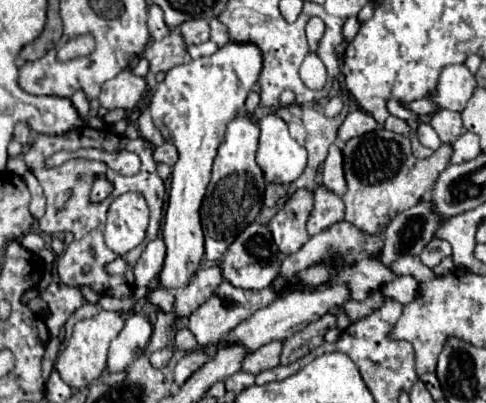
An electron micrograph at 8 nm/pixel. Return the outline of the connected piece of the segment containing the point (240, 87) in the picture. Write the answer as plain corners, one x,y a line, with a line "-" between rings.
227,42
207,58
189,60
187,64
171,68
151,96
149,112
153,116
153,124
163,134
165,142
175,144
179,152
179,160
173,166
171,174
165,224
161,228
163,240
167,244
167,258
159,280
165,288
187,286
189,278
201,266
205,248
199,208
211,180
211,164
217,146
223,142
227,122
233,120
245,106
245,98
251,92
253,84
259,80
261,68
263,54
257,44

